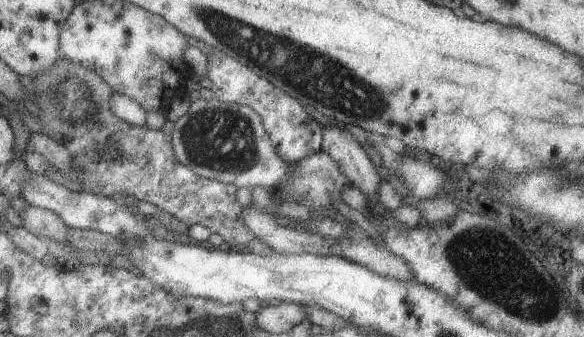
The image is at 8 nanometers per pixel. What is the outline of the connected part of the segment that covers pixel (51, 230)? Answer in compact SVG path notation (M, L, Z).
M25 207L25 211L19 213L19 217L23 221L21 227L27 229L29 233L57 243L65 243L65 235L69 233L69 229L61 221L61 217L57 217L53 211L39 207Z

